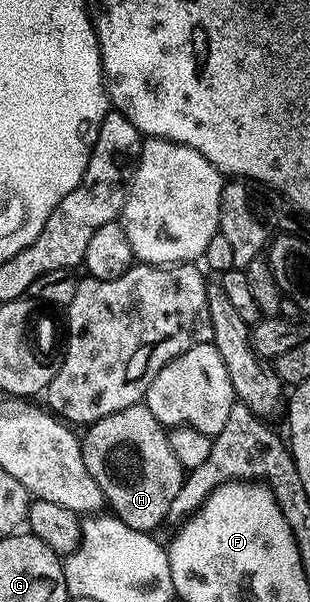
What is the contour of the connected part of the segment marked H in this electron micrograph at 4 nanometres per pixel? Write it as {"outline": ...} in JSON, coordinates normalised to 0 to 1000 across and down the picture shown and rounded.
{"outline":[[[442,671],[294,703],[274,714],[284,716],[265,721],[258,736],[265,764],[277,771],[277,784],[290,784],[290,791],[335,821],[345,846],[419,877],[468,884],[500,882],[500,874],[523,872],[529,859],[552,850],[600,792],[594,774],[574,771],[561,749],[548,744],[535,709],[503,696],[497,684],[484,684],[474,671]]]}

